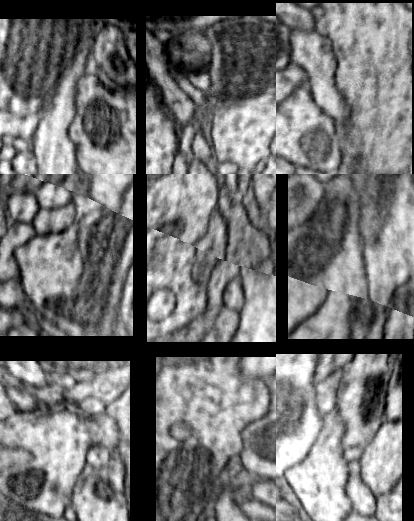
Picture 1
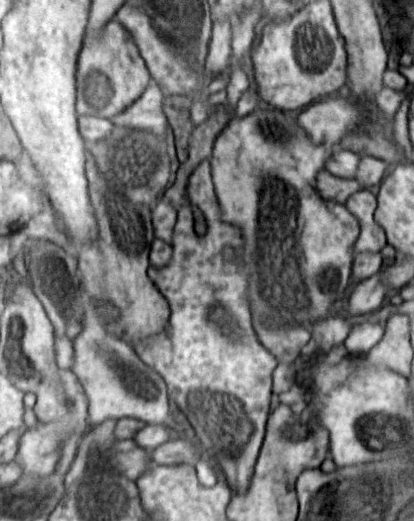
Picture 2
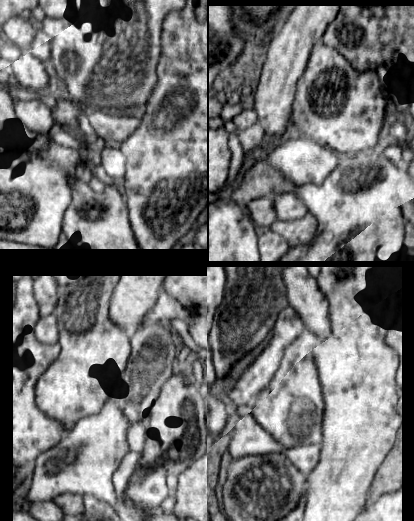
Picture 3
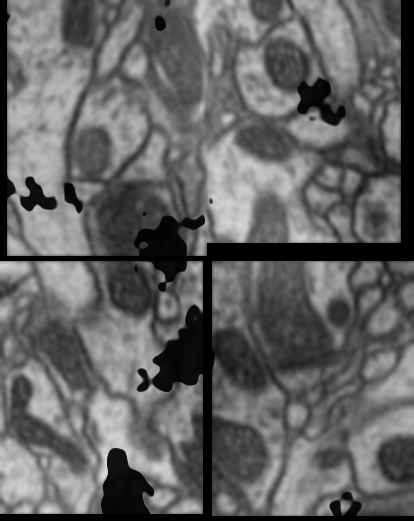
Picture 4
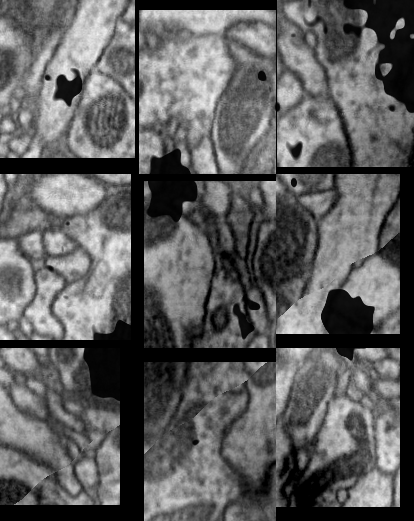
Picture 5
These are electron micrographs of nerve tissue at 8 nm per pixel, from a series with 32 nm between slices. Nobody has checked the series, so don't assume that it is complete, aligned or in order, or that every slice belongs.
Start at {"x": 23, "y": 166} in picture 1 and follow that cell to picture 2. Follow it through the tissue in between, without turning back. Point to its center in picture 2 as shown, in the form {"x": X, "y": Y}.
{"x": 394, "y": 81}

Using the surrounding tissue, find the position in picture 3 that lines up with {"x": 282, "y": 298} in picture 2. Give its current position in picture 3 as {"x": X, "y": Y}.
{"x": 117, "y": 80}

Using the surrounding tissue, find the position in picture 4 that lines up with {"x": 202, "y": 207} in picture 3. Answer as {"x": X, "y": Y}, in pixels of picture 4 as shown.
{"x": 196, "y": 480}

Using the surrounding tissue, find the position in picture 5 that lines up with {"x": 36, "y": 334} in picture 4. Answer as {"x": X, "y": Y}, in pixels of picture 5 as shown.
{"x": 333, "y": 370}

